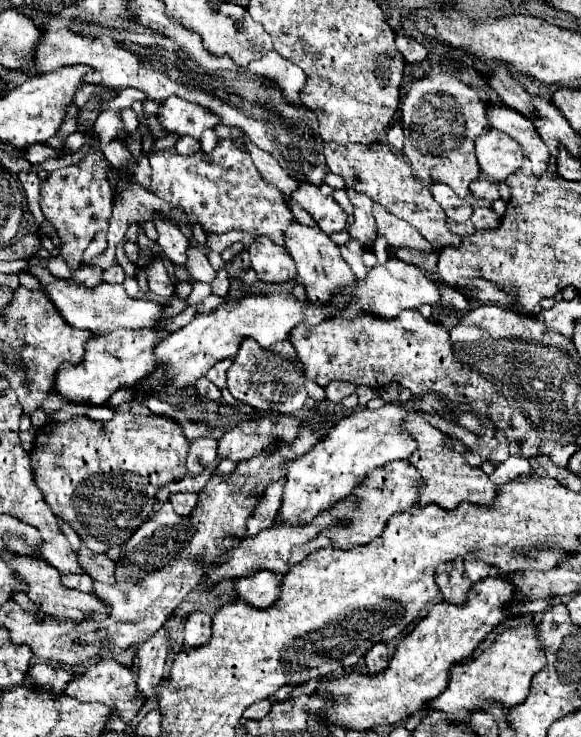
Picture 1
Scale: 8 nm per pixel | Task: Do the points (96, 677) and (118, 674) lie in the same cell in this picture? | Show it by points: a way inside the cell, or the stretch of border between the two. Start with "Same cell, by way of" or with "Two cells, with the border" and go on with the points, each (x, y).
Same cell, by way of (103, 680), (106, 670)

